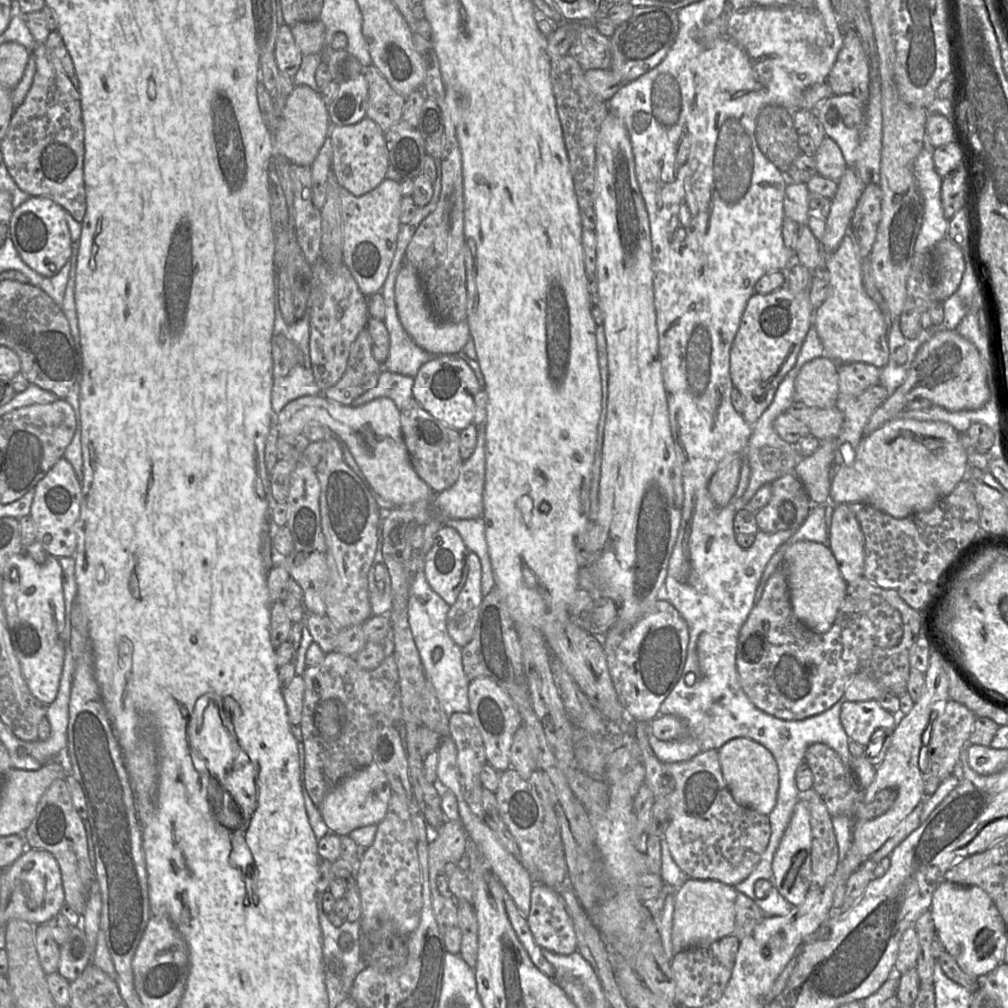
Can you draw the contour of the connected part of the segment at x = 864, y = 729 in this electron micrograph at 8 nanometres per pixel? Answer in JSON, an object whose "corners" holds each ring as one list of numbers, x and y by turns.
{"corners":[[876,700,843,701,840,720,850,740,866,746,876,729,894,729,898,715,883,709]]}

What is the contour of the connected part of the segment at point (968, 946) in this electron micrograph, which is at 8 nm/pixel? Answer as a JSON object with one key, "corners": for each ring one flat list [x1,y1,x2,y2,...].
{"corners":[[944,880,933,893,929,912,938,940,964,972,975,977,984,977,1003,962,1007,944,1006,924,983,889]]}

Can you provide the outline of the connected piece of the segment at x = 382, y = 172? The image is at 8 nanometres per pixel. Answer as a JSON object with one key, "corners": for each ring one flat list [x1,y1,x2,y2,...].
{"corners":[[368,117,353,125,331,125,332,171,340,186,355,196,362,196,387,178,390,166,384,131]]}

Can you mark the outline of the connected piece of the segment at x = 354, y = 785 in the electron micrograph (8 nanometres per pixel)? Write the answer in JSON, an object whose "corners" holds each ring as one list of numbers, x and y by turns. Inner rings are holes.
{"corners":[[371,762,336,784,325,795,318,808,330,832,338,836,349,836,357,828,377,826,386,816,390,798,391,787,384,771]]}

